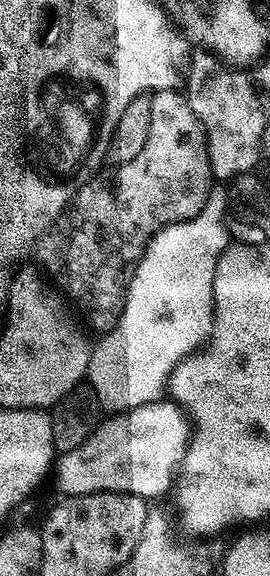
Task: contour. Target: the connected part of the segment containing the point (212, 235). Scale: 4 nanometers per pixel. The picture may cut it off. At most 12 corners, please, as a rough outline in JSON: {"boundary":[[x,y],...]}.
{"boundary":[[229,197],[151,240],[86,380],[154,405],[215,326]]}

